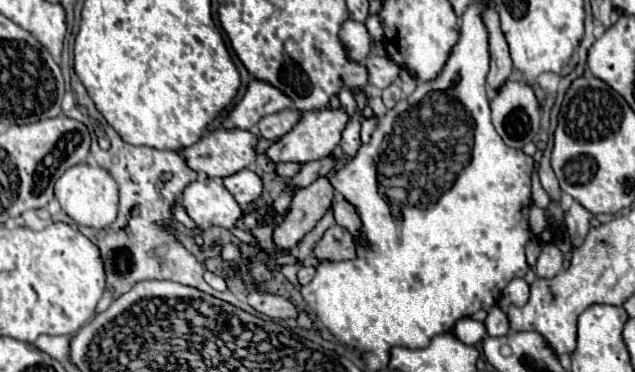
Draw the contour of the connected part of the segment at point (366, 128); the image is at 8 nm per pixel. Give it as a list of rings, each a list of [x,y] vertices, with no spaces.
[[[373,115],[371,118],[365,118],[361,124],[360,138],[363,143],[367,143],[370,140],[371,133],[375,130],[377,125],[377,115]]]

